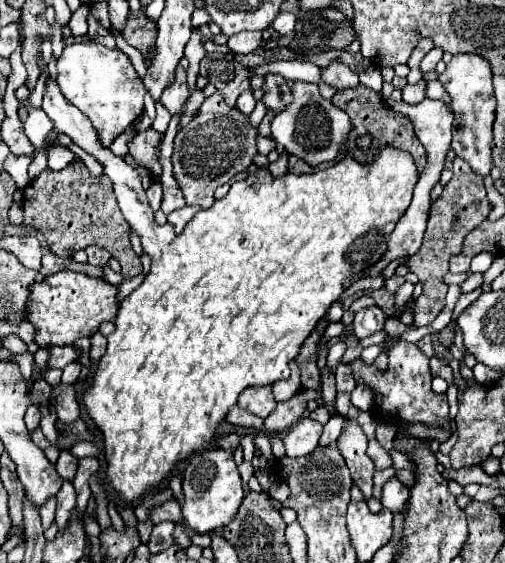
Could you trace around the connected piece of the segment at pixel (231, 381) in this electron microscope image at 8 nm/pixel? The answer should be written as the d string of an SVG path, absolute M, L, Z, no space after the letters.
M49 81L47 93L43 97L41 107L51 117L51 121L55 123L55 129L69 135L75 145L79 145L83 151L93 155L103 165L103 173L113 181L113 191L115 191L115 197L117 197L117 203L119 203L119 209L121 209L123 217L127 219L131 229L139 235L139 239L143 243L143 251L151 257L151 269L149 269L145 281L131 295L127 295L121 301L121 309L119 309L119 315L115 319L115 333L111 333L107 337L107 353L99 359L97 369L95 369L93 377L87 381L87 387L83 389L83 395L81 395L83 405L87 409L87 415L97 425L97 429L103 433L105 459L107 459L107 471L105 471L107 487L111 487L119 495L119 499L123 503L137 505L143 499L145 493L149 493L151 489L163 485L163 481L167 481L171 477L177 463L181 463L183 459L187 459L189 455L197 453L199 449L207 447L213 441L213 437L215 437L215 433L219 429L219 423L225 419L227 411L237 403L237 397L247 387L273 385L275 381L289 377L289 361L293 361L299 355L299 349L301 349L303 341L309 337L309 333L313 331L317 321L329 311L331 303L335 303L341 297L343 287L351 283L353 275L361 273L371 263L379 261L379 257L383 255L385 245L387 245L387 235L393 231L397 219L403 215L403 211L407 211L407 207L411 203L413 187L415 187L415 183L419 179L417 177L417 167L413 163L413 157L407 151L397 151L397 149L391 149L391 147L383 149L377 155L375 163L371 163L371 167L369 165L359 165L351 157L345 157L339 163L335 163L333 167L317 171L313 175L283 175L279 179L273 179L267 169L259 167L259 171L255 175L249 175L245 181L233 183L229 193L223 199L215 201L209 209L199 211L187 223L183 233L175 233L171 223L165 223L163 227L155 223L153 209L147 203L145 189L141 187L139 173L131 165L127 165L123 161L123 157L113 155L113 151L101 143L99 131L91 125L87 115L83 115L77 107L67 103L67 99L63 97L63 93L59 91L55 81Z

